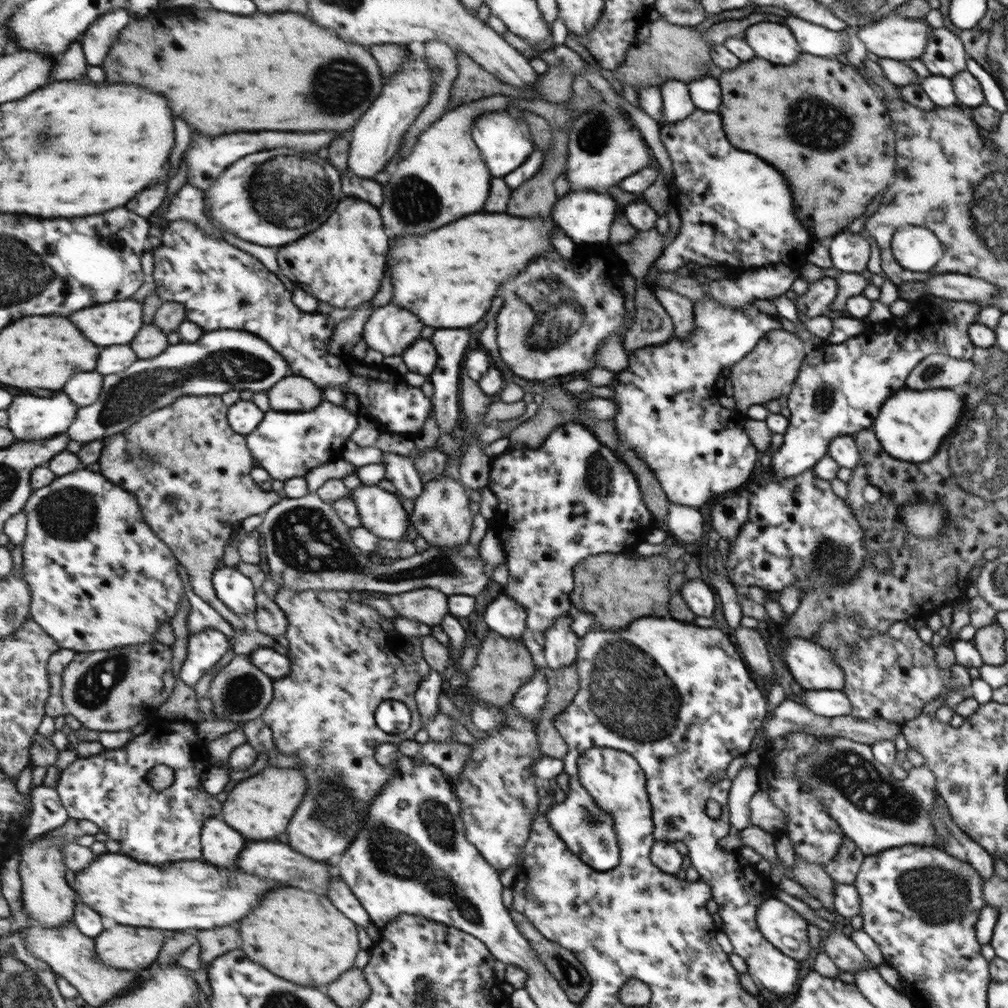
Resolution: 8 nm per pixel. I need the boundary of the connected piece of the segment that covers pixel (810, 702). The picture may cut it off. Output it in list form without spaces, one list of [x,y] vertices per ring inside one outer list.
[[[805,689],[801,691],[800,698],[802,705],[813,714],[827,718],[849,715],[851,703],[839,690],[816,690]]]

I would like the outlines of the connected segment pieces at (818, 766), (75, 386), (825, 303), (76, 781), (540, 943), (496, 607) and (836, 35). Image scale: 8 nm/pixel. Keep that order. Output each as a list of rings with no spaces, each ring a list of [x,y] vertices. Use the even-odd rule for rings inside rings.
[[[828,737],[816,742],[810,752],[800,754],[794,764],[794,773],[798,776],[802,791],[809,791],[830,812],[840,824],[847,838],[861,851],[864,856],[886,851],[888,848],[901,847],[905,844],[915,846],[931,846],[943,850],[938,845],[938,834],[930,816],[930,808],[934,798],[935,779],[931,771],[921,762],[906,771],[903,780],[893,778],[889,767],[875,760],[873,751],[868,744],[859,744],[849,738]]]
[[[87,372],[87,374],[77,374],[73,376],[71,384],[67,384],[65,392],[73,398],[73,402],[84,409],[85,406],[95,404],[100,400],[99,396],[103,392],[103,374],[99,372]]]
[[[821,277],[807,285],[803,294],[797,295],[794,303],[796,312],[805,316],[815,317],[826,315],[830,309],[829,304],[835,298],[837,284],[831,277]]]
[[[190,720],[187,724],[185,724],[185,736],[183,736],[183,734],[179,734],[179,732],[175,732],[175,728],[171,728],[171,726],[165,726],[165,728],[161,726],[161,728],[153,730],[153,732],[144,732],[140,735],[135,735],[135,738],[133,738],[133,740],[131,740],[131,742],[126,744],[123,748],[106,749],[105,752],[95,756],[77,758],[61,771],[60,778],[56,785],[56,789],[58,790],[59,796],[62,800],[62,805],[68,810],[70,818],[95,822],[101,832],[104,832],[109,838],[118,840],[121,843],[123,854],[129,855],[135,860],[159,865],[160,867],[182,860],[199,860],[199,858],[203,860],[204,852],[202,849],[202,830],[209,816],[213,816],[213,814],[219,814],[219,812],[221,812],[221,802],[215,798],[215,795],[209,794],[205,790],[204,784],[202,783],[205,779],[205,774],[213,768],[213,764],[210,760],[208,745],[198,734],[199,731],[196,724]],[[159,764],[166,764],[175,770],[175,782],[169,788],[163,790],[153,788],[150,780],[148,779],[151,770],[153,770],[155,766],[159,766]]]
[[[511,909],[509,917],[521,936],[527,940],[539,963],[557,981],[557,985],[570,1001],[579,1005],[590,989],[590,976],[584,966],[565,948],[543,938],[519,912]]]
[[[499,593],[487,605],[483,618],[488,630],[507,638],[521,638],[526,627],[525,609],[503,593]]]
[[[793,17],[785,20],[787,28],[791,28],[794,39],[798,41],[800,53],[806,53],[825,59],[843,59],[845,48],[848,48],[847,35]]]

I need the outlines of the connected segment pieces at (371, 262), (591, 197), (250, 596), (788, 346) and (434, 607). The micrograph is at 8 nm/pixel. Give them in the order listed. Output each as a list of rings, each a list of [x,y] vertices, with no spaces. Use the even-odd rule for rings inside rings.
[[[357,197],[345,198],[337,212],[323,224],[323,228],[311,232],[307,238],[297,240],[295,244],[283,246],[279,252],[279,264],[285,276],[289,276],[293,282],[297,282],[301,288],[305,288],[315,298],[337,308],[358,308],[374,298],[378,292],[381,280],[385,278],[387,254],[389,254],[389,237],[385,233],[385,226],[381,226],[381,214],[377,214],[377,208],[372,204],[359,200]]]
[[[573,191],[563,195],[563,198],[555,200],[552,204],[551,216],[559,220],[559,228],[563,228],[565,236],[569,236],[573,242],[581,244],[608,243],[609,228],[615,222],[616,214],[623,210],[623,206],[617,204],[611,196],[596,192]]]
[[[220,566],[214,572],[214,587],[218,597],[239,616],[256,612],[255,586],[251,578],[239,572],[236,566]]]
[[[789,329],[771,331],[771,336],[767,334],[767,340],[763,340],[763,344],[759,344],[759,348],[755,348],[755,352],[743,360],[743,364],[735,363],[730,368],[727,378],[731,382],[735,409],[745,414],[752,405],[763,405],[785,394],[785,390],[792,386],[799,375],[799,356],[804,360],[803,342],[799,344],[799,338],[789,334]]]
[[[417,588],[409,592],[388,594],[391,608],[397,617],[422,622],[429,627],[438,625],[448,613],[448,595],[435,588]]]

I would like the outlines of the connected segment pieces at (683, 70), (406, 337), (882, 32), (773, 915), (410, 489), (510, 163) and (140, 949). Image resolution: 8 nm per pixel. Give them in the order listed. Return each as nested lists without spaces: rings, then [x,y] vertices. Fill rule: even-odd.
[[[661,18],[650,21],[647,25],[647,40],[631,45],[623,58],[623,64],[613,71],[621,86],[630,84],[637,93],[646,86],[659,87],[666,80],[675,79],[687,83],[706,74],[702,66],[710,62],[708,55],[712,44],[704,39],[705,29],[698,31],[693,27],[677,26]]]
[[[395,304],[378,306],[364,325],[363,340],[383,356],[397,356],[419,337],[423,326],[409,309]]]
[[[888,14],[879,20],[858,26],[855,30],[857,38],[863,42],[867,52],[873,53],[878,59],[889,58],[907,62],[918,59],[923,54],[931,27],[923,19],[901,19],[895,14]]]
[[[775,898],[761,902],[758,908],[758,931],[786,956],[803,961],[808,958],[807,924],[803,918],[793,912],[787,904]]]
[[[382,452],[381,464],[384,467],[384,479],[389,480],[395,487],[396,495],[409,506],[422,491],[421,482],[409,456],[399,456]]]
[[[492,110],[477,117],[472,123],[473,125],[475,125],[474,143],[479,144],[478,150],[480,153],[483,152],[481,155],[483,160],[487,160],[487,168],[491,168],[491,176],[501,178],[514,171],[515,168],[521,167],[530,152],[536,149],[523,113],[522,119],[520,117],[519,121],[516,121],[505,110]]]
[[[118,924],[95,939],[95,950],[110,967],[144,972],[159,958],[165,942],[161,929]]]

